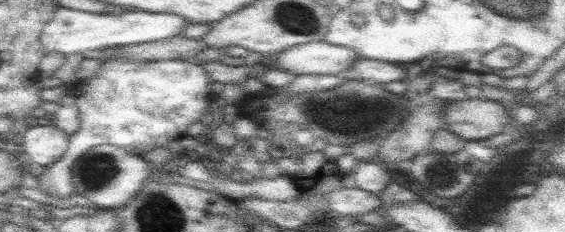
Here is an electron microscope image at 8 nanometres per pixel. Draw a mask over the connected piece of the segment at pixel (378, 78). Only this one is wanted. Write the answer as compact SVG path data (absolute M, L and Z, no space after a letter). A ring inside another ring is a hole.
M358 59L353 63L353 68L350 71L354 71L356 74L361 76L361 80L372 81L375 84L387 84L391 82L399 82L404 79L407 71L405 69L401 69L399 65L395 65L395 63L387 63L387 61L378 61L375 59Z

